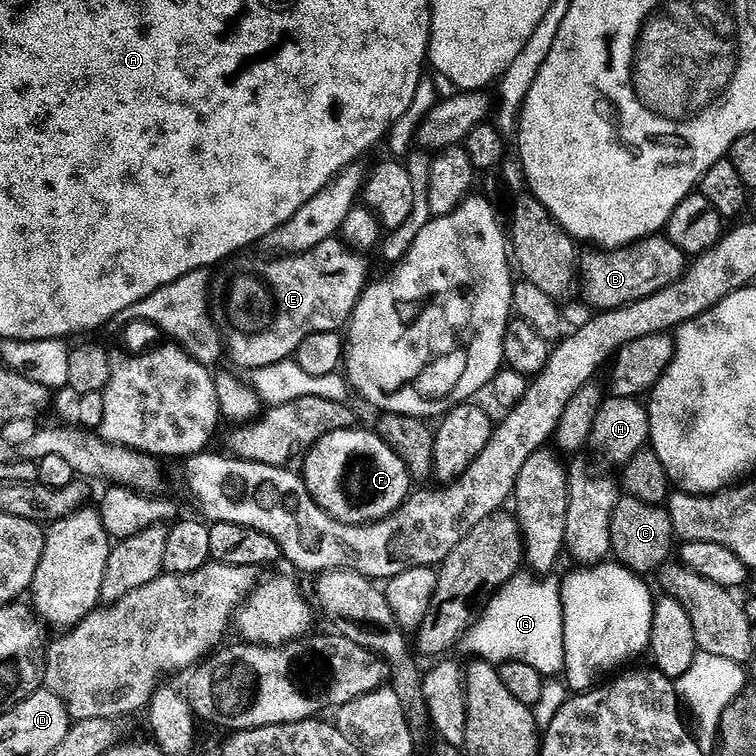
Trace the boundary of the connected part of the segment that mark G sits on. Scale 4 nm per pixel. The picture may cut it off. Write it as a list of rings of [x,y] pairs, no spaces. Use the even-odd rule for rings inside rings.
[[[524,570],[517,572],[495,592],[456,648],[468,658],[482,659],[497,666],[504,662],[525,662],[541,677],[559,677],[567,669],[563,579],[556,574],[540,579]],[[544,656],[552,656],[552,660],[560,660],[560,664],[552,664],[552,668],[548,668],[548,664],[544,664]]]

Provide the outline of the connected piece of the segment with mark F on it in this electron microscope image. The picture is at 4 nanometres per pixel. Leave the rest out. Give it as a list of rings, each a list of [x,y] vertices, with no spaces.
[[[363,427],[342,429],[328,433],[309,448],[303,457],[302,475],[304,486],[322,511],[347,524],[374,524],[384,520],[404,505],[414,488],[412,475],[408,472],[406,462],[375,431],[363,432]]]

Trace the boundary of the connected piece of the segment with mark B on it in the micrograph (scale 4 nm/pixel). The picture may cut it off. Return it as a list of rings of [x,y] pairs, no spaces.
[[[664,234],[647,236],[627,248],[615,250],[588,250],[578,260],[578,280],[584,296],[596,310],[625,308],[630,302],[650,298],[666,286],[678,282],[688,271],[689,257],[675,242]]]

